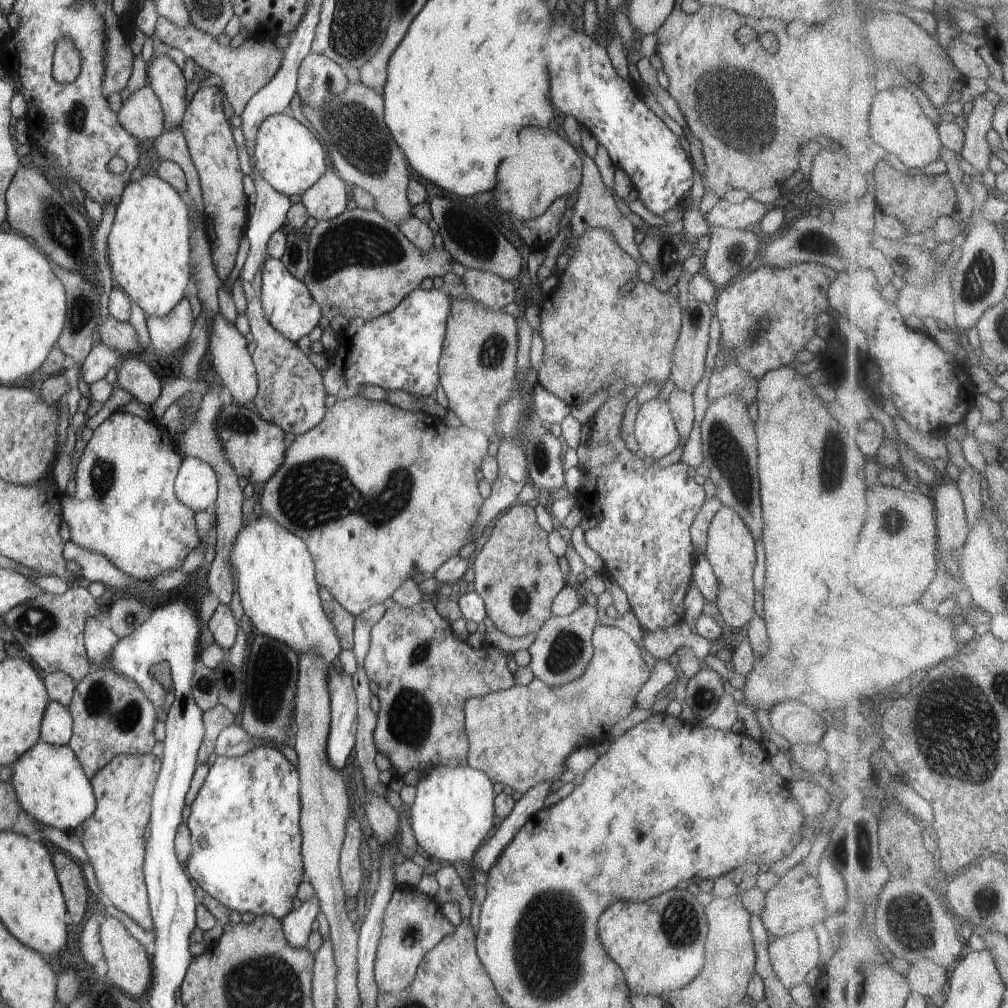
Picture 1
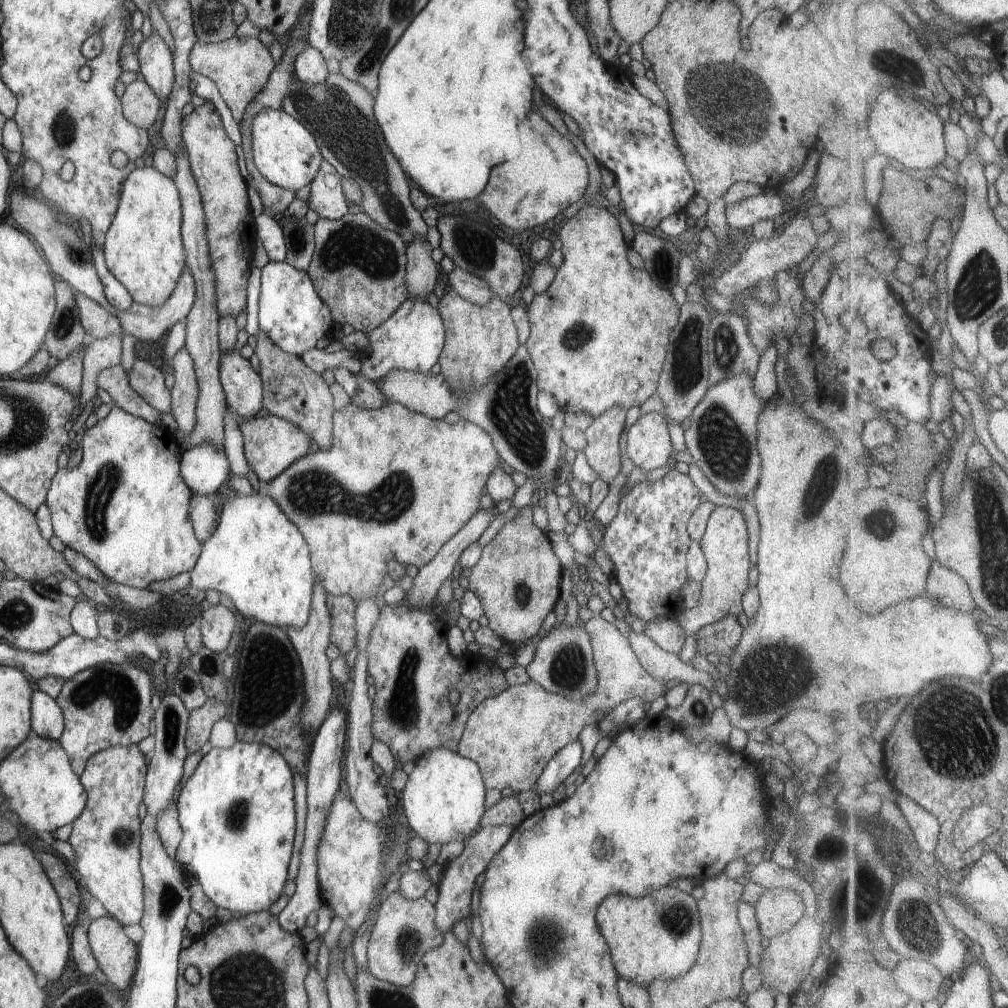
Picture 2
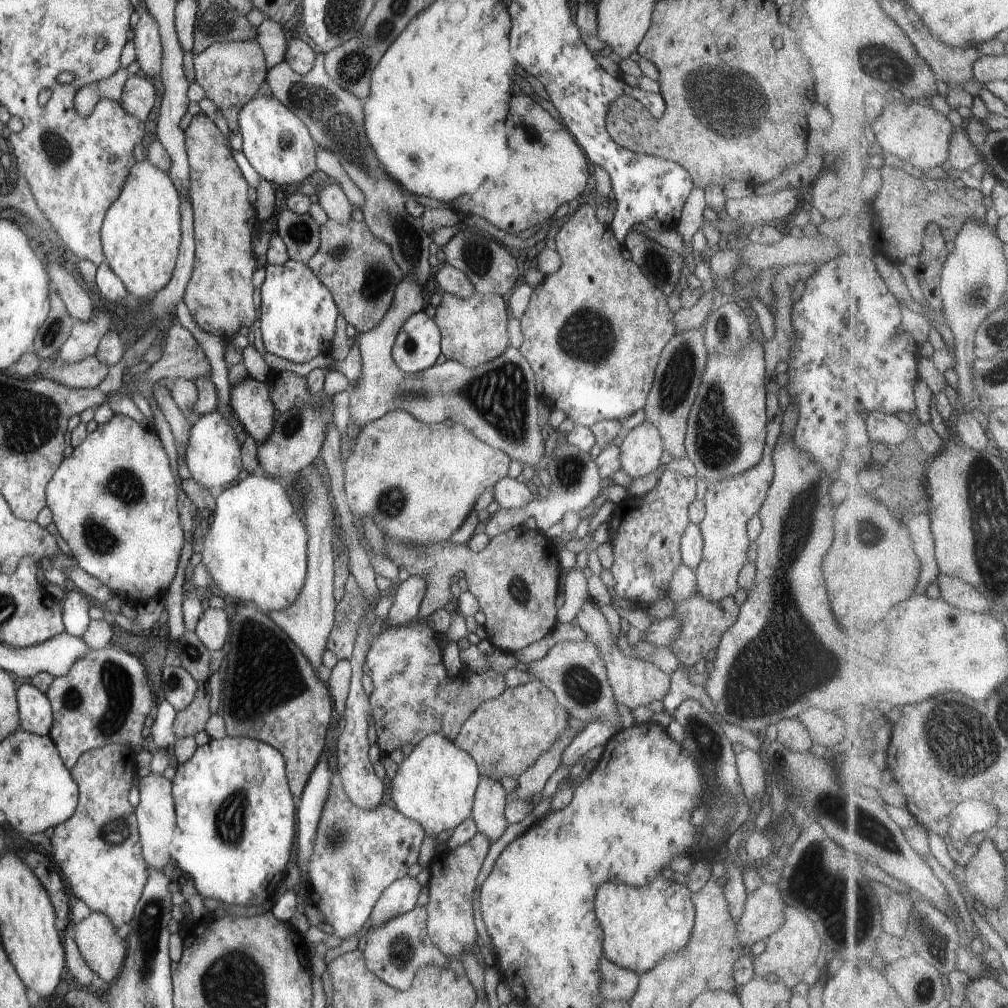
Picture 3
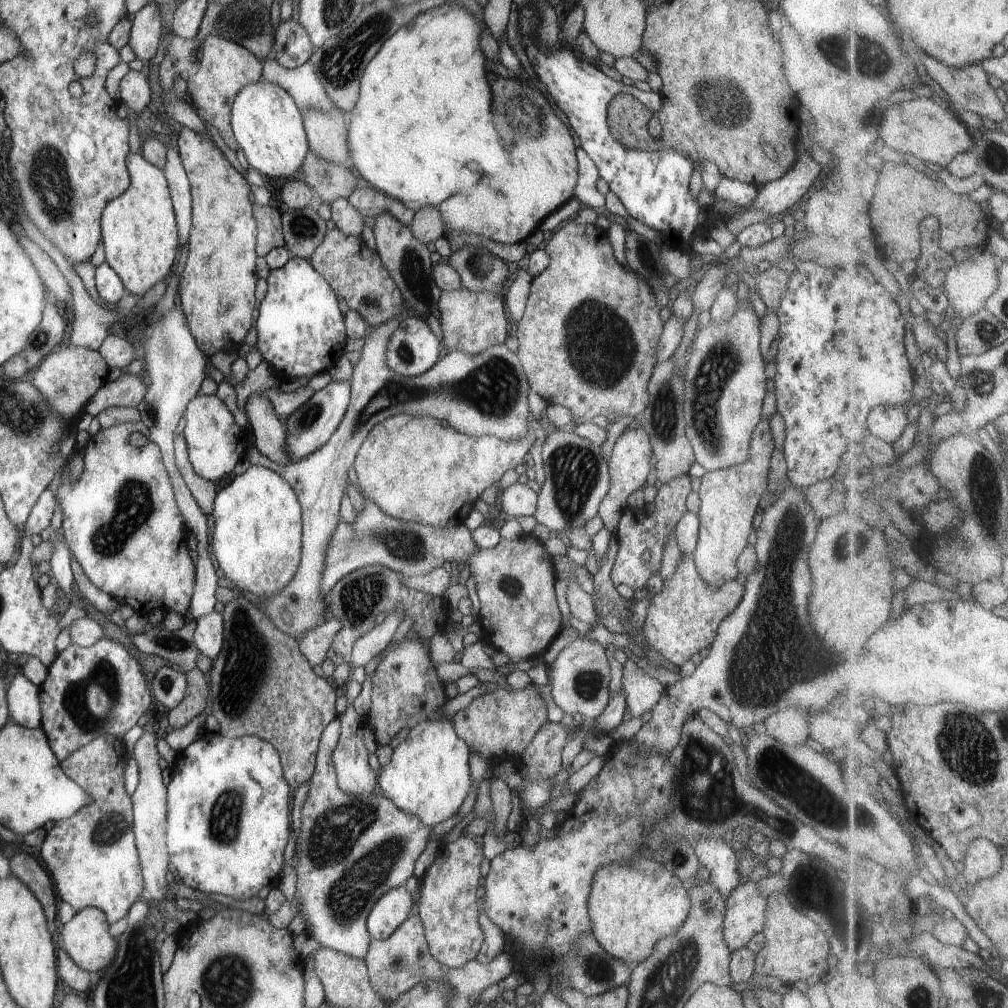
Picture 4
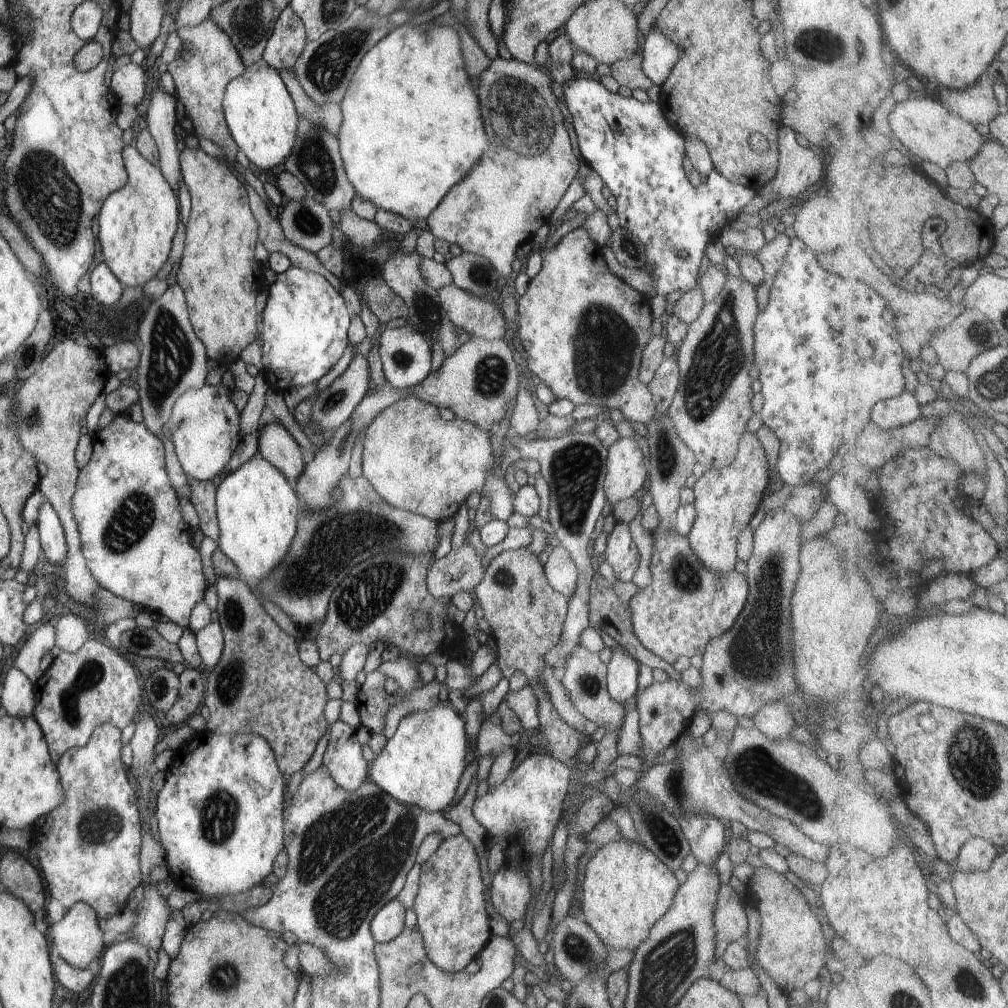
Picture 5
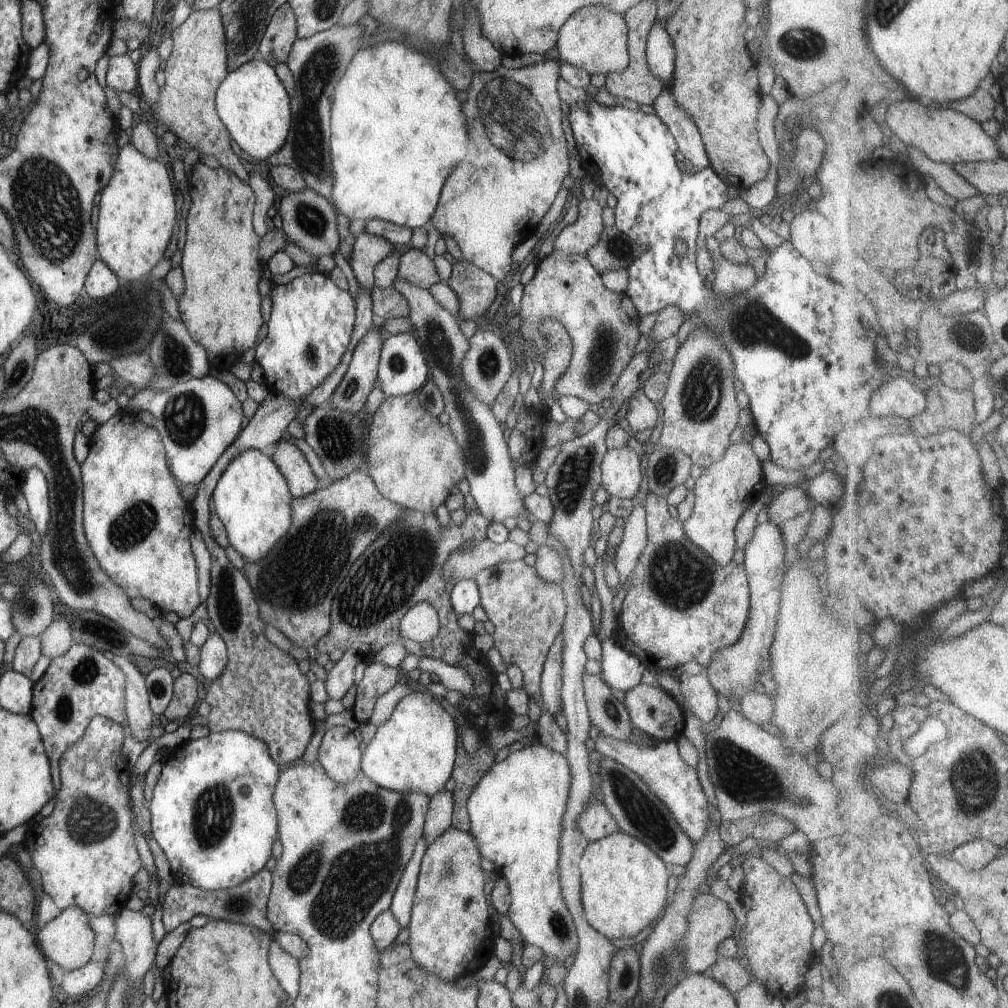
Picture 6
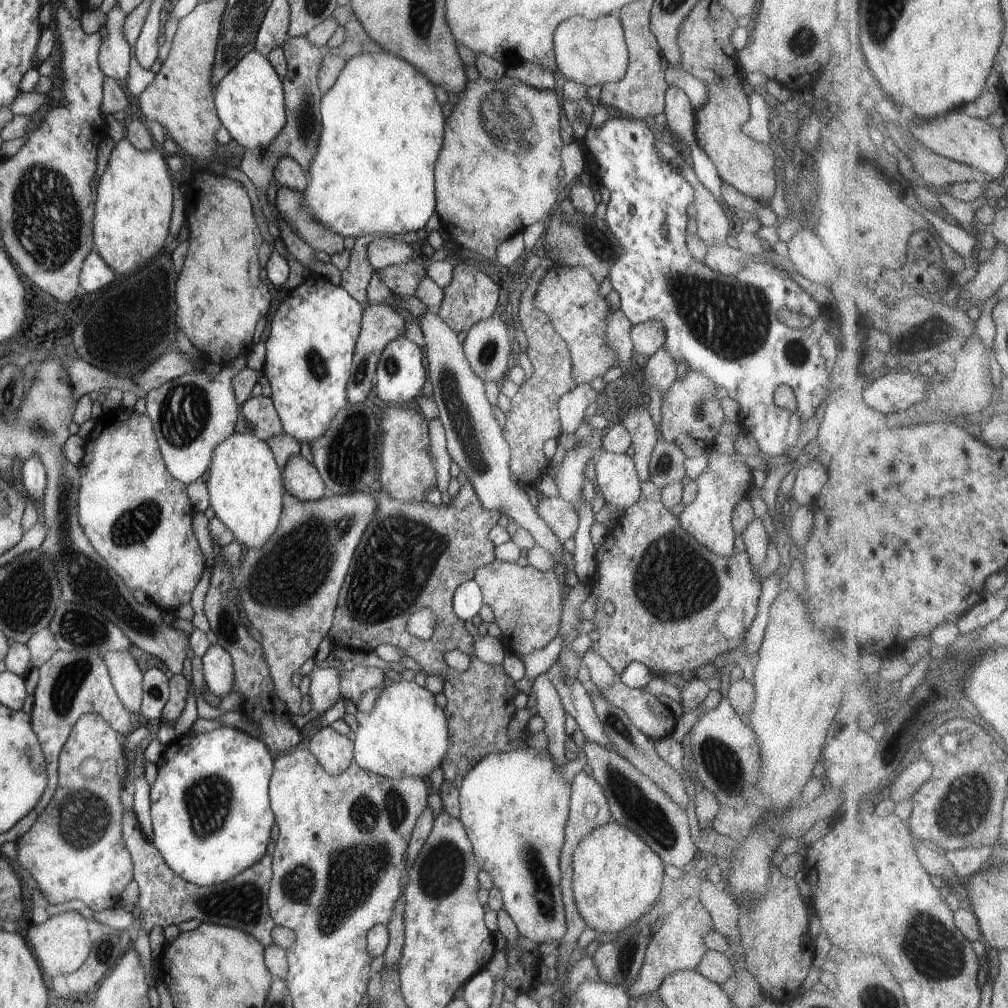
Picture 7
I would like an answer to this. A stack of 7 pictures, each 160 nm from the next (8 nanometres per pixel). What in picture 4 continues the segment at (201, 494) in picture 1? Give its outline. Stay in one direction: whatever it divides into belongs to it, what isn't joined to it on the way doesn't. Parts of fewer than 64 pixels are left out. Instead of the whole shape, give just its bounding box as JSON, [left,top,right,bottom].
[182,395,247,482]

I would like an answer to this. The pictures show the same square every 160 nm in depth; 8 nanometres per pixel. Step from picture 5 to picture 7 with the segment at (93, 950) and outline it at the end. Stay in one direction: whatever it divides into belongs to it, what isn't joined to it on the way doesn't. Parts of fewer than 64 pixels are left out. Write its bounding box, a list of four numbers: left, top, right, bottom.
[25,911,90,981]

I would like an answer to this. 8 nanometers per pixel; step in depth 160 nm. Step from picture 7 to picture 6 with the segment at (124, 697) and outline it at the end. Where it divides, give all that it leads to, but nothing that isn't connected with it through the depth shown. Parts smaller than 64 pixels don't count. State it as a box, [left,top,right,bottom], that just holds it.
[111,655,153,742]

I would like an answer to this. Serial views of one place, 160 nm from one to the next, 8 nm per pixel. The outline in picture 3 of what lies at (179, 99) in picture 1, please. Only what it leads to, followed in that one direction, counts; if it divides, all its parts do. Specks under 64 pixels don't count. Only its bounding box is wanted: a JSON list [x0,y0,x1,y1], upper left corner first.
[132,9,162,79]

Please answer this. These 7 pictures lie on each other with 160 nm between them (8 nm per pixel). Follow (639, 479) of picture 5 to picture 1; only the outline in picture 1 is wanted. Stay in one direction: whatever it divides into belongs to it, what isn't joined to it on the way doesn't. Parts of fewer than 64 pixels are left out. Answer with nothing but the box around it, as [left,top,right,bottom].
[634,399,680,462]

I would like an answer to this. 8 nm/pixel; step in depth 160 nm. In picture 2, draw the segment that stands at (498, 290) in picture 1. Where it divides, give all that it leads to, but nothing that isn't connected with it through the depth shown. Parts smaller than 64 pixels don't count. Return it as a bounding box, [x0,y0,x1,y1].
[448,267,495,305]

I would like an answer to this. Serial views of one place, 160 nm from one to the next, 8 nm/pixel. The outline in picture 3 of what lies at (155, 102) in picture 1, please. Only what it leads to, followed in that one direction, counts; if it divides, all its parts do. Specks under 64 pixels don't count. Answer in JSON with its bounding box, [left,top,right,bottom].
[117,73,155,122]

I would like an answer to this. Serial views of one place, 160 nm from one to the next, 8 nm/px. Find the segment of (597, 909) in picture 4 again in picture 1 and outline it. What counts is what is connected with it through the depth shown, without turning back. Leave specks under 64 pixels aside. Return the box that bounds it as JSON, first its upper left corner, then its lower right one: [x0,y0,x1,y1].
[597,887,708,996]

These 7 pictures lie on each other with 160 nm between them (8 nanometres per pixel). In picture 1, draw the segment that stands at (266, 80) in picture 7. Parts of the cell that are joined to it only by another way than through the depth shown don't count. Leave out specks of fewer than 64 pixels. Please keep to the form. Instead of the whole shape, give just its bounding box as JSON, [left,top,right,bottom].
[252,113,326,194]

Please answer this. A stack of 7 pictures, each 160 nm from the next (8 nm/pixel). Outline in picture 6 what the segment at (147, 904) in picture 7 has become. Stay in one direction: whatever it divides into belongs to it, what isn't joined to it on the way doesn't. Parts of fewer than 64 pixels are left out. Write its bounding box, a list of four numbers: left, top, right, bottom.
[159,867,273,936]

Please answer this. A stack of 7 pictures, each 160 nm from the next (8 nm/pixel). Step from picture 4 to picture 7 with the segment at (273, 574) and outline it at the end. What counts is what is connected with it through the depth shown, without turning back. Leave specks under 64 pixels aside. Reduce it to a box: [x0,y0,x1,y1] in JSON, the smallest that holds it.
[204,430,285,548]

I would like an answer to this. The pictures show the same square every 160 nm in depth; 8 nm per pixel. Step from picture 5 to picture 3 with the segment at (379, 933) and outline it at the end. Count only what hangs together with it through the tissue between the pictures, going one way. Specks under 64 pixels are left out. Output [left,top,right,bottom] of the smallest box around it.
[358,874,421,951]

